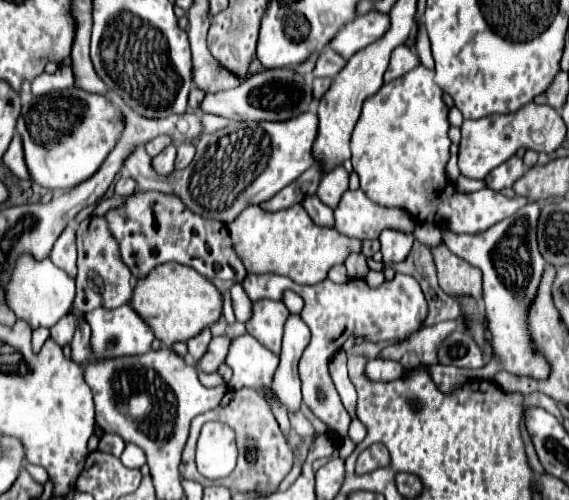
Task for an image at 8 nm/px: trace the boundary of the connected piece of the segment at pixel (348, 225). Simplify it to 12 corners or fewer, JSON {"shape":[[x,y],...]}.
{"shape":[[347,190],[335,230],[359,240],[385,228],[413,232],[411,214]]}

